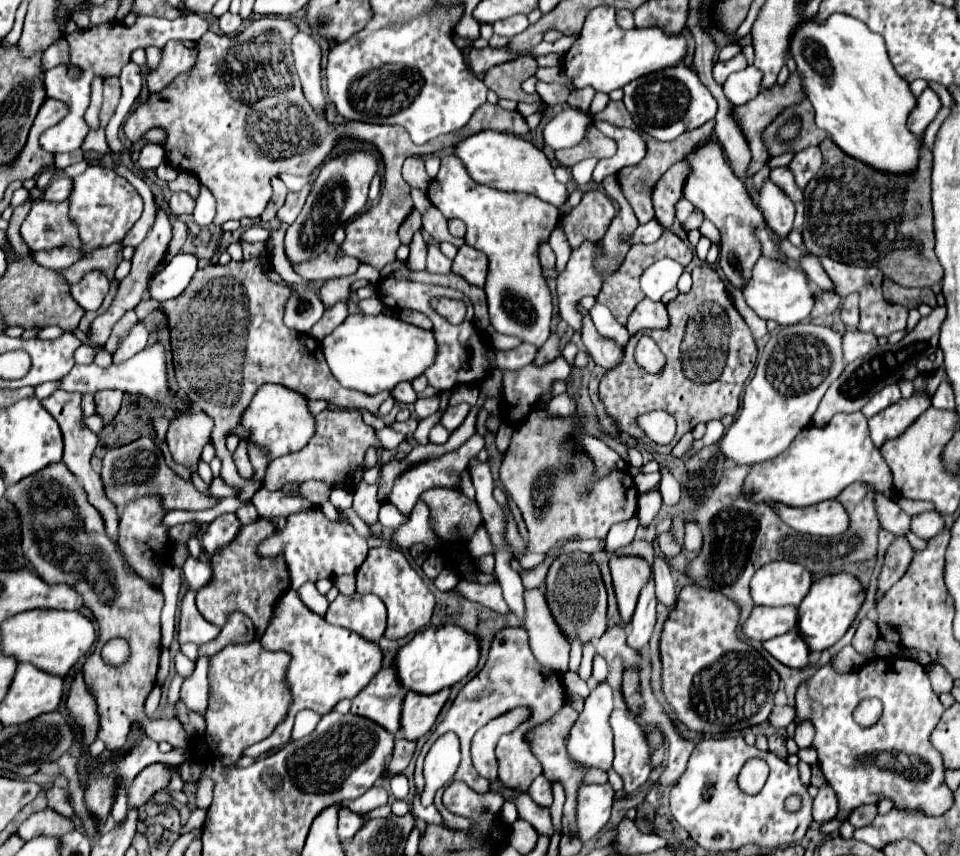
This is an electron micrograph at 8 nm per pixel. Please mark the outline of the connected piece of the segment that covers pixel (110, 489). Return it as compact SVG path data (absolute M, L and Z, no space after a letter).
M139 438L131 444L111 448L103 456L103 468L101 468L101 480L105 488L105 496L117 506L125 508L129 500L137 500L143 496L159 496L165 510L205 510L217 504L215 498L203 496L191 482L181 480L163 460L161 450L155 446L151 438Z

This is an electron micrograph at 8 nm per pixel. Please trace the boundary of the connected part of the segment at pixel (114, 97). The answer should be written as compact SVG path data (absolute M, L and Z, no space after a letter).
M109 76L103 80L103 106L99 112L99 124L107 126L109 118L113 116L117 104L119 104L119 96L121 96L121 88L119 88L119 78Z

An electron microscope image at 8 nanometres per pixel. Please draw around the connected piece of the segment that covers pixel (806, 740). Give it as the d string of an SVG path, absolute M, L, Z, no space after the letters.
M803 722L803 724L799 724L797 726L797 730L795 730L795 742L797 742L797 746L799 748L807 748L807 746L811 746L811 742L813 742L813 726L809 724L809 722Z

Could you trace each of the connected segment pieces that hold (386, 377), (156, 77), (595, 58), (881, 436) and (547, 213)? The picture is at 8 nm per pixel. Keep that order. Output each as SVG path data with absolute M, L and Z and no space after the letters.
M349 314L347 320L323 340L325 360L337 382L365 394L377 394L383 390L391 392L399 382L421 376L425 368L433 364L435 352L437 344L431 332L413 328L413 324L385 314Z
M171 40L161 50L161 62L157 68L149 70L145 76L149 92L161 92L167 84L171 84L179 74L185 74L193 68L197 60L197 44L195 42L179 42Z
M597 6L593 12L589 12L579 38L563 56L563 70L575 88L591 86L597 92L609 94L611 90L623 88L639 76L679 64L685 56L685 50L687 44L683 36L665 36L659 28L621 30L615 22L615 10L609 6Z
M915 394L909 400L901 400L869 418L873 444L881 448L887 440L901 436L901 432L905 432L905 428L909 428L909 424L913 424L929 406L931 400L925 394Z
M452 152L443 153L439 174L433 182L429 182L427 196L447 220L459 218L465 222L465 244L487 254L489 274L485 292L493 328L501 334L519 336L523 342L533 346L543 346L551 334L549 324L553 306L541 272L537 248L549 240L559 220L559 210L531 194L501 192L477 184Z

